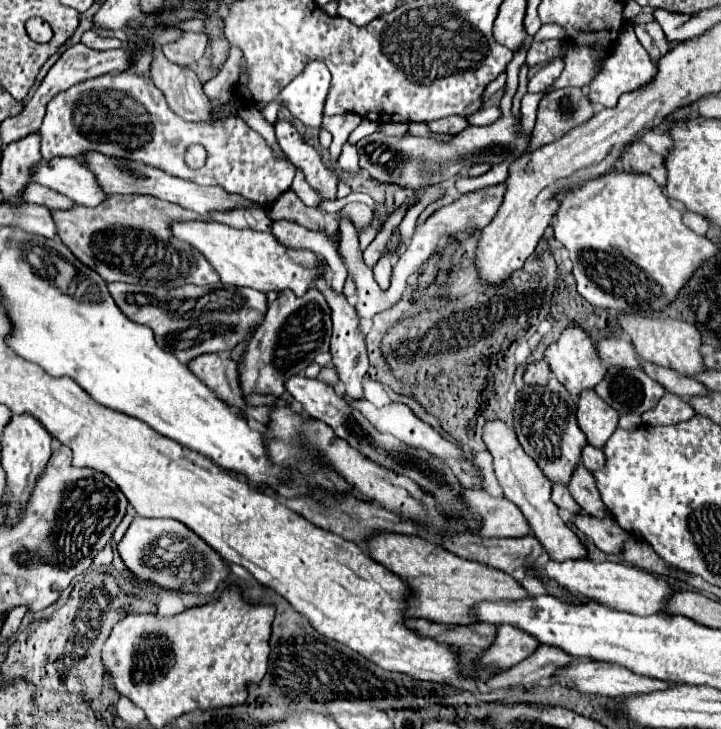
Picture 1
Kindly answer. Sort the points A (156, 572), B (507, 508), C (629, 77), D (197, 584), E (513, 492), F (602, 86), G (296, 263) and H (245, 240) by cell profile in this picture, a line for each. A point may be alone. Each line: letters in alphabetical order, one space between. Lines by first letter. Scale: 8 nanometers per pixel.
A D
B
C F
E
G H

